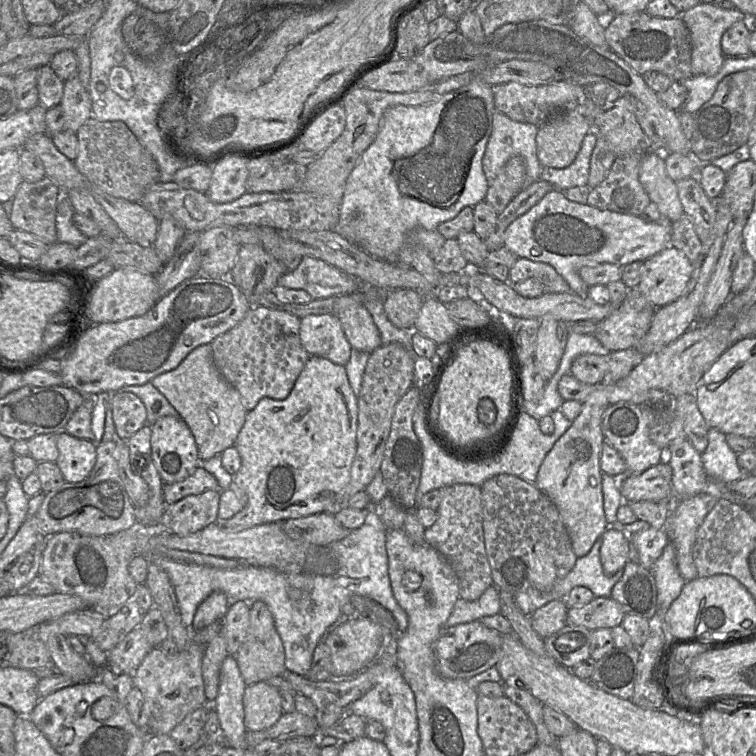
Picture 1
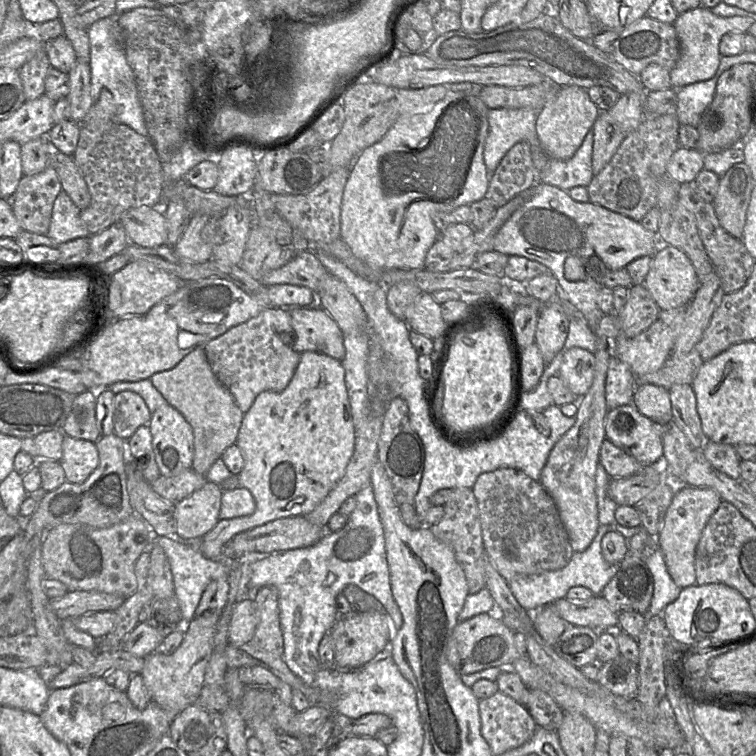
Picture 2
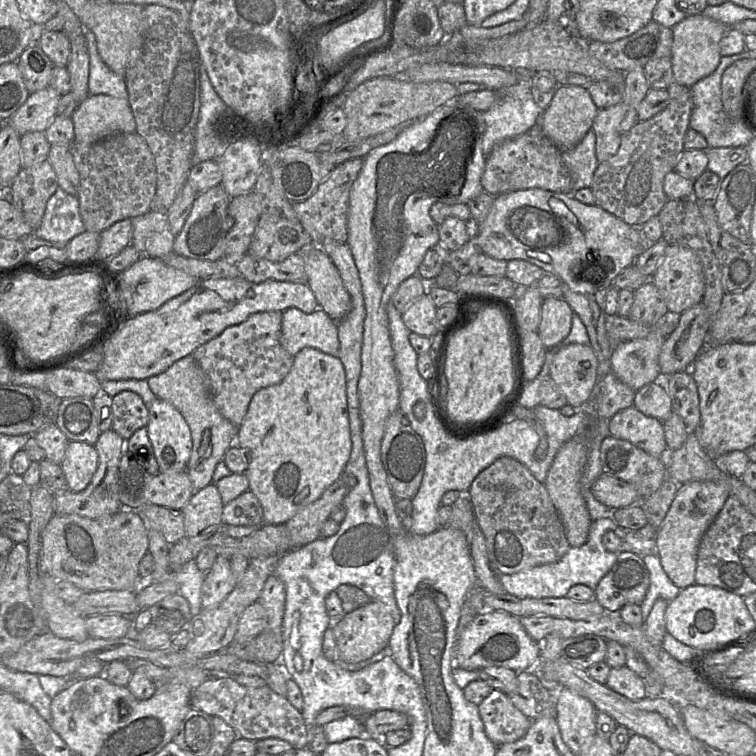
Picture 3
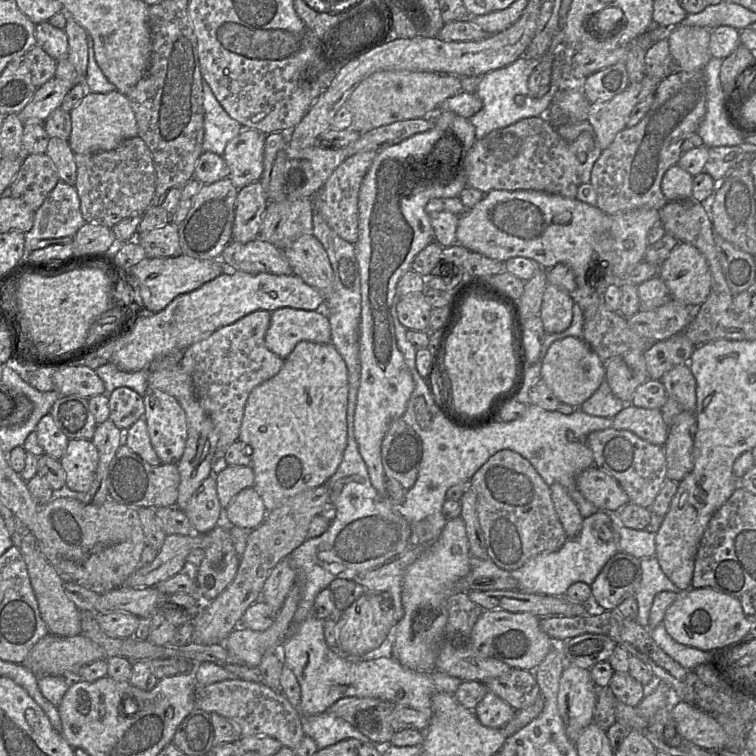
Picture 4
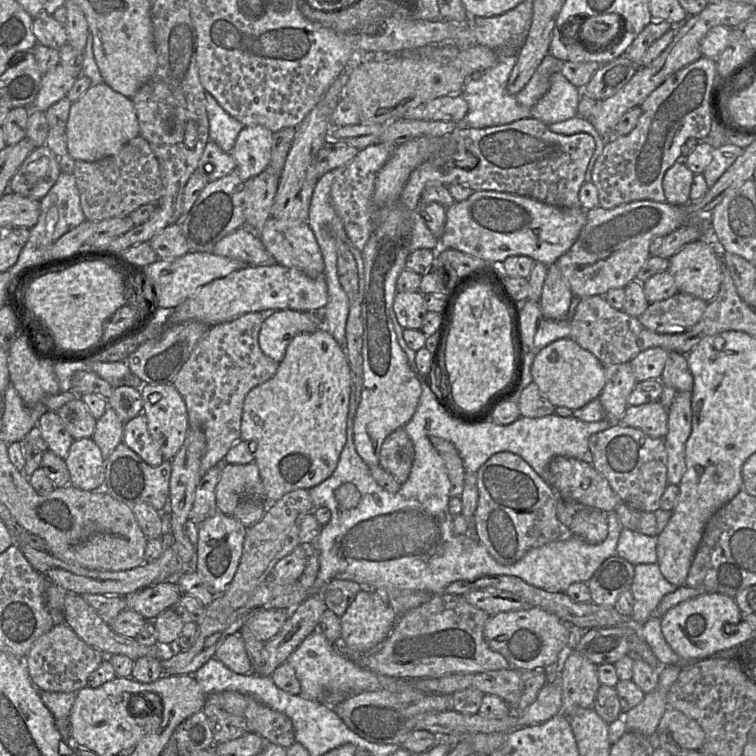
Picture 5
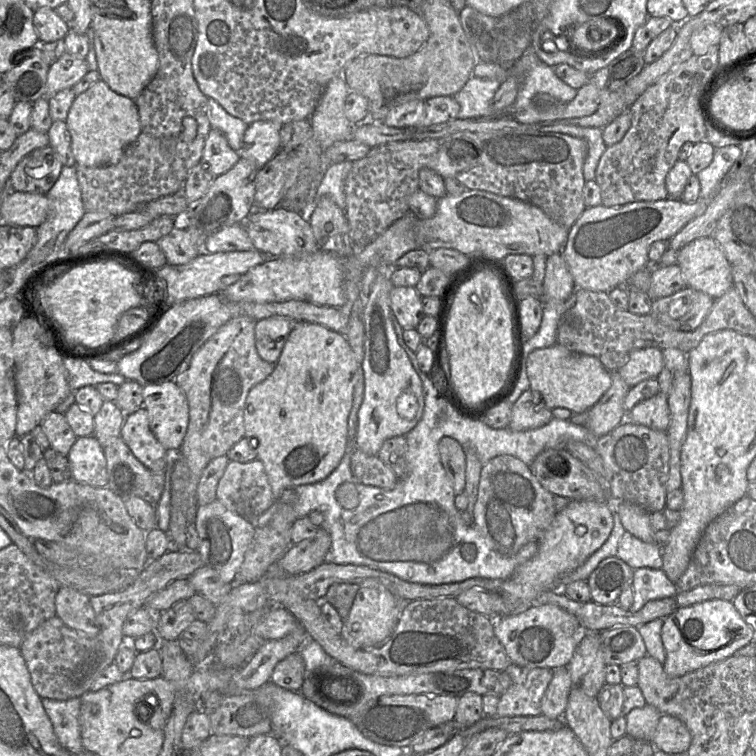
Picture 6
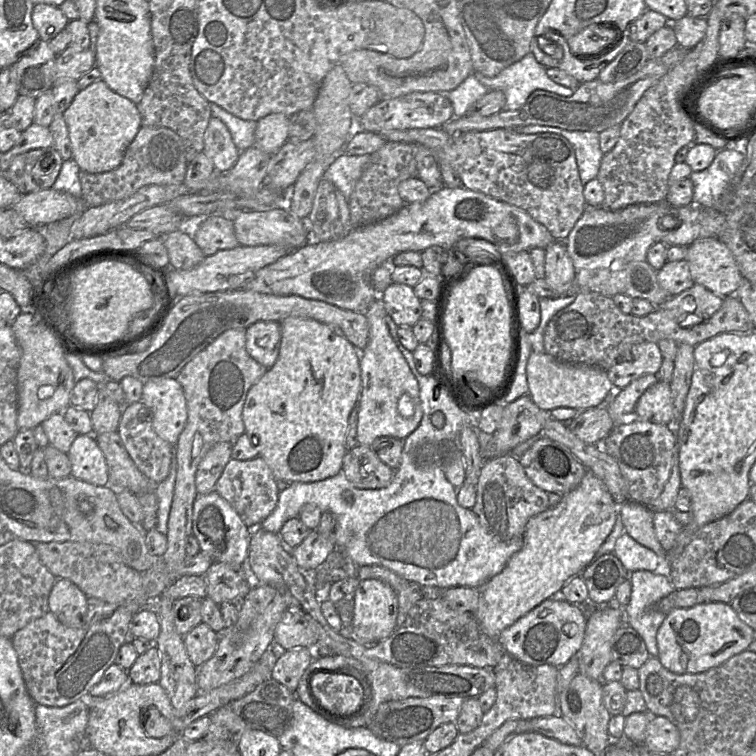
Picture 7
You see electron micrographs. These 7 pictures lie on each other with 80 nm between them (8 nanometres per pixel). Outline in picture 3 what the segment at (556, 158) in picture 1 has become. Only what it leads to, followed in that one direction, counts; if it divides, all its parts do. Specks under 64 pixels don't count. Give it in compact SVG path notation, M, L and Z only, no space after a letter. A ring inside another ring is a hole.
M571 85L558 86L550 104L541 116L539 125L545 136L561 151L568 151L577 146L592 128L598 111L586 88Z

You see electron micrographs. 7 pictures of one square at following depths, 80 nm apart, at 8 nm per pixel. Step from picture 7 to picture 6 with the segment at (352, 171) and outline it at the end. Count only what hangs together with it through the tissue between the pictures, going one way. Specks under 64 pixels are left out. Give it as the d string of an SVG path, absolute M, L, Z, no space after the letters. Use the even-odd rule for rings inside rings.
M353 161L332 163L325 174L315 193L315 202L319 197L330 197L340 208L346 208L344 192L345 180L351 170Z

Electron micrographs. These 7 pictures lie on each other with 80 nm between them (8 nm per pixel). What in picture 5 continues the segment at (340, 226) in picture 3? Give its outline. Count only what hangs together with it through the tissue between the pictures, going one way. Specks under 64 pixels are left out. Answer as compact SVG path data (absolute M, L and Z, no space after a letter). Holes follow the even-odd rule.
M378 143L360 149L347 164L333 170L331 200L335 212L341 218L346 234L353 245L363 250L373 231L373 193L378 172L390 158L397 145Z

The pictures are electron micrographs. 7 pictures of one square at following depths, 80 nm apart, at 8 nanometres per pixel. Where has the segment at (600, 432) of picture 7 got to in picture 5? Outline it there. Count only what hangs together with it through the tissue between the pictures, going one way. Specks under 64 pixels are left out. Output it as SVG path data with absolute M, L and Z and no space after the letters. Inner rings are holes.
M629 362L605 366L606 384L599 395L606 418L620 423L628 407L628 397L638 383Z

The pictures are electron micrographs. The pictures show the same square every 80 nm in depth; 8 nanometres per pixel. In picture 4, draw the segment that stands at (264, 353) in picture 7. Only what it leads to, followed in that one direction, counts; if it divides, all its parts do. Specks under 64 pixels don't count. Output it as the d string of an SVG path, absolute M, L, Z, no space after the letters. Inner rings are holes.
M291 307L279 308L271 312L264 340L271 352L285 359L301 341L331 343L329 318L323 309L308 311Z

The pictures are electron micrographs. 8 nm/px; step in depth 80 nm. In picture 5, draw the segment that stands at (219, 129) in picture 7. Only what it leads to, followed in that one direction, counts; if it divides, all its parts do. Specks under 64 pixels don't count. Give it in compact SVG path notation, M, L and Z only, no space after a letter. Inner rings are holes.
M209 140L198 163L197 171L209 182L225 177L236 169L236 161L230 152L223 151Z

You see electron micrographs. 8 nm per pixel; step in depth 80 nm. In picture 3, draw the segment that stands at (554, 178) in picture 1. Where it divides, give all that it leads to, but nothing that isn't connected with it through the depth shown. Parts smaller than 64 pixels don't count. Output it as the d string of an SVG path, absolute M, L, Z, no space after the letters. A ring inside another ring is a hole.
M592 128L577 146L562 151L562 161L571 175L573 192L591 186L599 164L596 157L596 136Z

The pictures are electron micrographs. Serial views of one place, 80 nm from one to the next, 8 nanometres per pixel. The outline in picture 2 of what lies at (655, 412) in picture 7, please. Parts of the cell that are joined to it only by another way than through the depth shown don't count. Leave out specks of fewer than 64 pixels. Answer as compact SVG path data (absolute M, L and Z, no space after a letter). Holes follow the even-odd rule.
M631 403L608 410L605 422L605 437L619 448L633 456L641 465L661 466L663 442L659 435L659 423L642 415Z

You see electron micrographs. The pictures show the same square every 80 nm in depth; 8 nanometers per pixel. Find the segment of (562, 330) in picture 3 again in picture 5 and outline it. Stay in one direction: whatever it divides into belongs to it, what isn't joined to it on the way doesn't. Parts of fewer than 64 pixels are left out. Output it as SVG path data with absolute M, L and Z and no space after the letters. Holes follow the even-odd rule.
M556 263L548 265L547 276L539 300L544 318L552 320L565 318L573 296Z

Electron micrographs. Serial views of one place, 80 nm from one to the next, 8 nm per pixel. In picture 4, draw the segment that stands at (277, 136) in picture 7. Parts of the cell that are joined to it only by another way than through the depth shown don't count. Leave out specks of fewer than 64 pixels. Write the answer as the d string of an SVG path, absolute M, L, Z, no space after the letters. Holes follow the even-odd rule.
M244 128L227 144L222 157L229 167L229 178L238 190L260 179L265 136L258 130Z

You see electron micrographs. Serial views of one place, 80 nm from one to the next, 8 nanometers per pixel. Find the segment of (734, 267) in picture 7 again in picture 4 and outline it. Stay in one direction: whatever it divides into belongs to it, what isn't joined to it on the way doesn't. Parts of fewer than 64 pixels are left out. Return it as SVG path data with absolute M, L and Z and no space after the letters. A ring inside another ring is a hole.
M679 242L660 265L658 276L667 285L673 299L692 307L702 305L711 291L712 274L708 261L704 254L690 243Z

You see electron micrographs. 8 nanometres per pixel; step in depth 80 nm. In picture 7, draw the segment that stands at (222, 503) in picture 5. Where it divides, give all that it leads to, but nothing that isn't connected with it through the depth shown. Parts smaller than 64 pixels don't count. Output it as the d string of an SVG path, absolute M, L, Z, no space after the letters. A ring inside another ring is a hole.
M260 455L250 460L231 458L218 479L215 490L252 529L258 527L272 513L281 492L270 467Z

